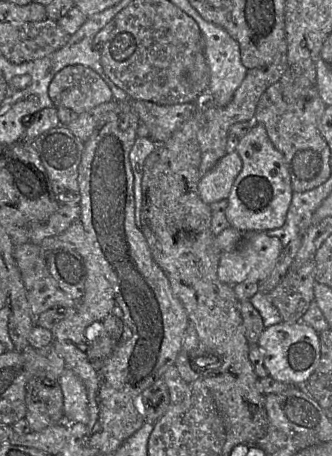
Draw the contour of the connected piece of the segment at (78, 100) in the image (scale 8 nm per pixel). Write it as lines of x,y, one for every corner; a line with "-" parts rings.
69,65
52,79
48,95
54,107
65,107
77,114
112,101
113,93
105,80
93,69

